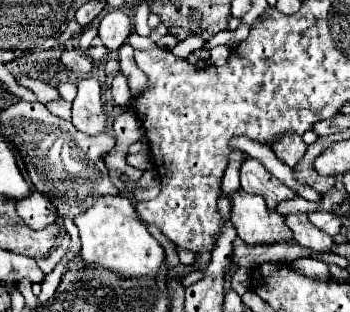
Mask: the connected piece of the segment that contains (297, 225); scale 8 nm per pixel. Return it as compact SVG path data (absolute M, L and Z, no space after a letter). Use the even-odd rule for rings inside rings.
M306 213L286 215L286 225L292 229L294 241L298 245L306 247L306 249L312 249L312 251L330 251L330 247L334 247L332 237L326 235L324 231L320 231L318 227L314 227Z

